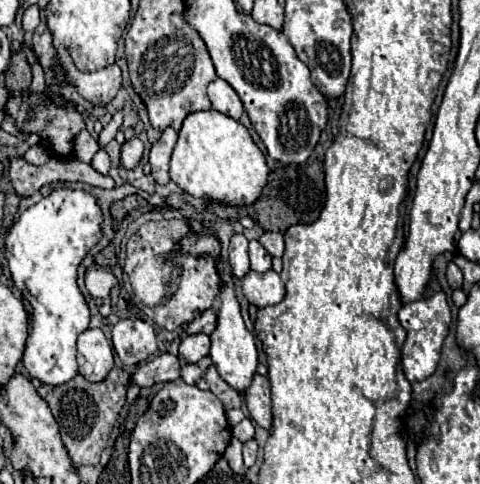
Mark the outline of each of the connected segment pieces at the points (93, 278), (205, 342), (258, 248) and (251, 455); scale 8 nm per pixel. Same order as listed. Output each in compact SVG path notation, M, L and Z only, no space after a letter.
M94 268L94 270L88 270L88 274L86 274L86 290L94 298L108 298L110 290L116 284L118 284L118 278L108 270Z
M192 334L186 336L180 344L180 356L188 362L198 362L210 352L210 336L208 334Z
M250 240L248 252L250 252L250 264L254 272L268 272L272 268L272 256L258 240Z
M248 440L244 444L244 464L250 468L254 466L256 462L256 454L258 454L258 446L256 446L256 440Z

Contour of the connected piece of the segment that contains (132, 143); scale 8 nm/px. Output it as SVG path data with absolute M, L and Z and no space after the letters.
M140 138L126 140L126 142L122 144L122 166L124 166L126 170L136 168L138 162L140 162L140 158L142 158L142 150L144 150L144 146L142 146Z

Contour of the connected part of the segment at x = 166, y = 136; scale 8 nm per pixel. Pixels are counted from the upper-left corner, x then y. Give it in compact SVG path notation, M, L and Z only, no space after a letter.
M164 130L160 140L150 150L150 166L152 166L152 176L154 176L156 184L168 184L170 182L168 164L170 164L170 154L174 150L176 138L178 138L176 130Z

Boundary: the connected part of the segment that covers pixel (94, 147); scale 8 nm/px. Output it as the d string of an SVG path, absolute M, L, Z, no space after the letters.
M82 130L82 132L74 138L74 152L72 152L72 154L74 154L78 160L90 164L96 152L98 152L98 142L96 142L86 130Z

